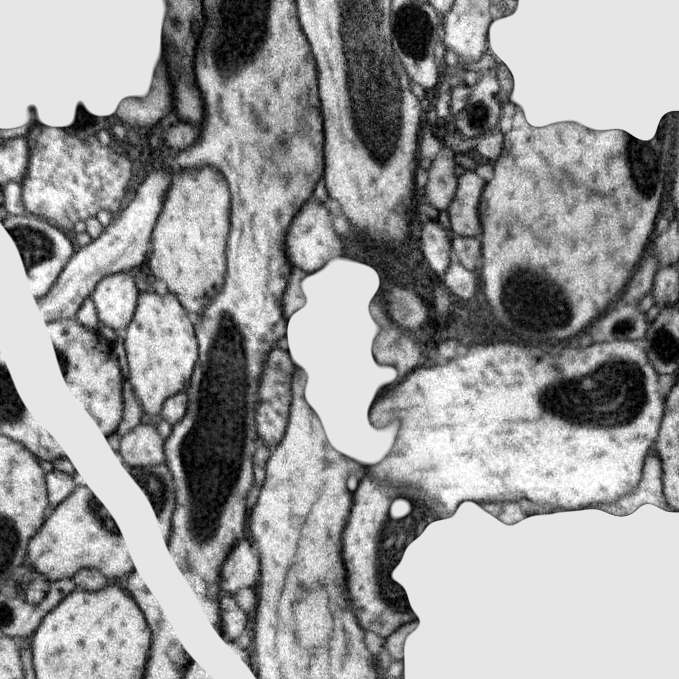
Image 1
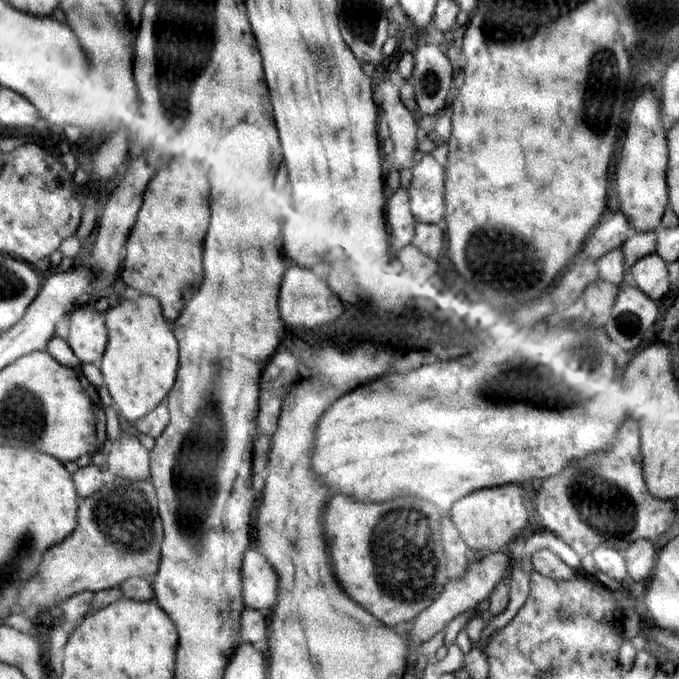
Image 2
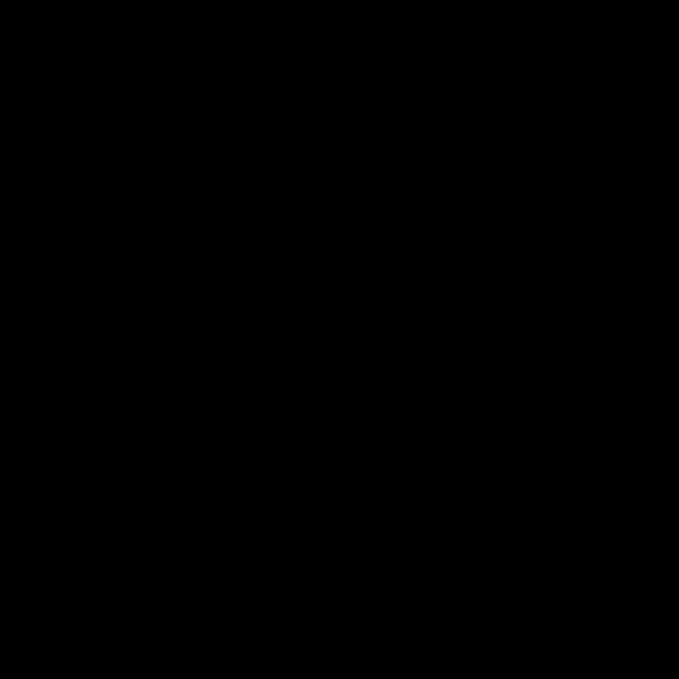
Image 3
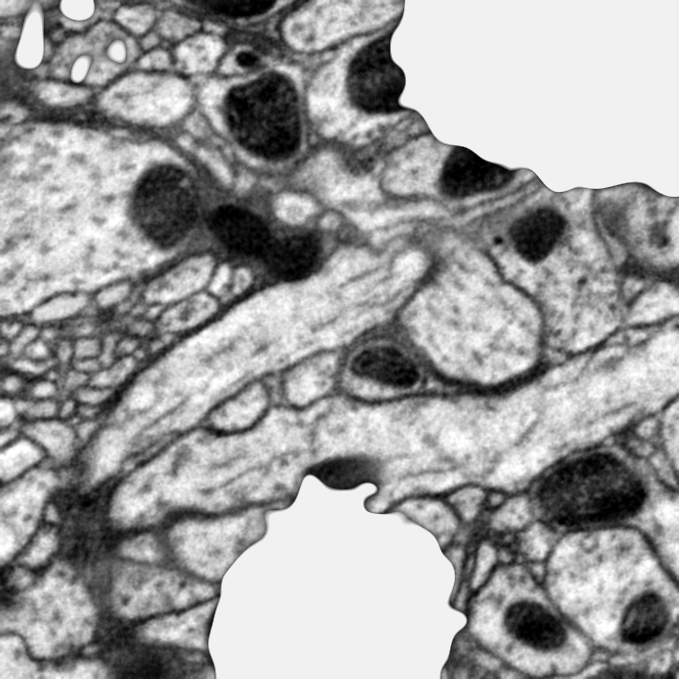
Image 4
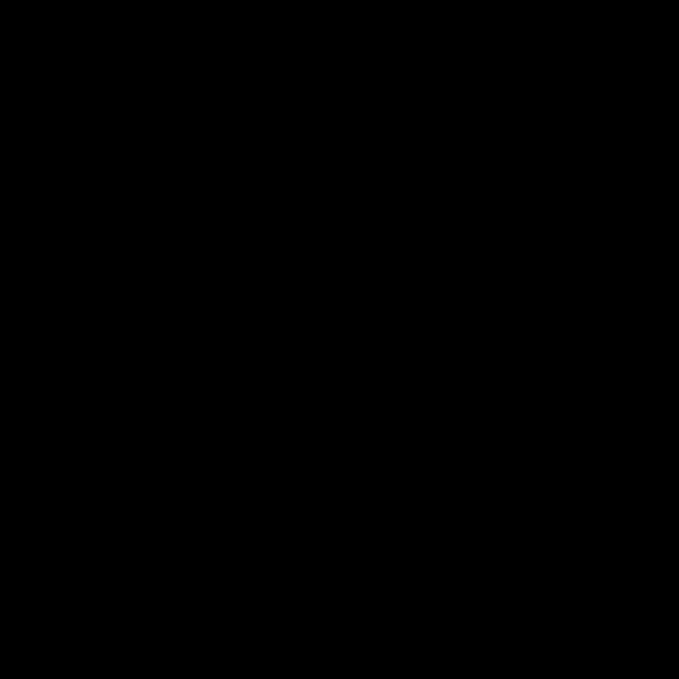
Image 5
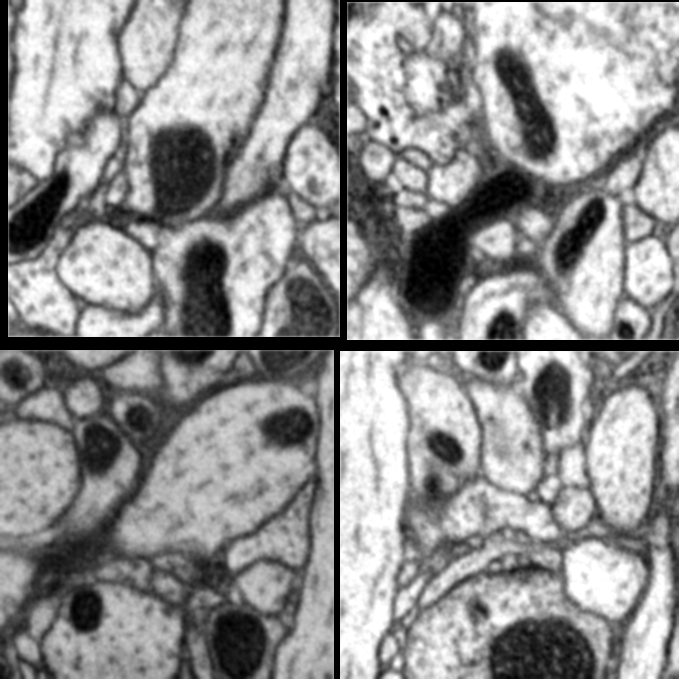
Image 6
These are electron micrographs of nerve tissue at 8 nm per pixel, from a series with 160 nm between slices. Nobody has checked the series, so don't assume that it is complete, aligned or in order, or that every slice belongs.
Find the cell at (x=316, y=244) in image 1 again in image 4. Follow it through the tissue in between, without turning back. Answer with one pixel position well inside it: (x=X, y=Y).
(x=239, y=410)

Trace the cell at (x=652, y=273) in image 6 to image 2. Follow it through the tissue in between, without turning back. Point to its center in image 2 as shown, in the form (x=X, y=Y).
(x=650, y=275)

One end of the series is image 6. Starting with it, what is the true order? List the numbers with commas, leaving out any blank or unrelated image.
6, 4, 2, 1

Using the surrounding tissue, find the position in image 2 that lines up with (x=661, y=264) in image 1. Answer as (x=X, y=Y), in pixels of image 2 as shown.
(x=616, y=231)

